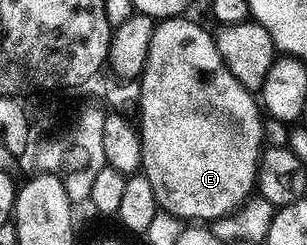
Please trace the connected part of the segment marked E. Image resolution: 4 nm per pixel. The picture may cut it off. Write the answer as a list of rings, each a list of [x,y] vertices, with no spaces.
[[[189,16],[158,21],[153,27],[147,64],[140,79],[141,170],[151,180],[155,200],[164,213],[180,220],[209,224],[212,218],[240,211],[250,201],[249,193],[259,182],[259,171],[266,145],[263,110],[258,99],[231,76],[219,56],[216,37],[208,34]]]

